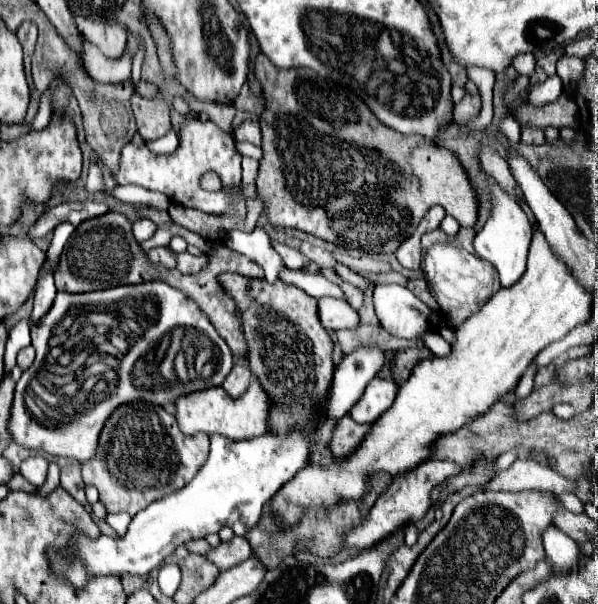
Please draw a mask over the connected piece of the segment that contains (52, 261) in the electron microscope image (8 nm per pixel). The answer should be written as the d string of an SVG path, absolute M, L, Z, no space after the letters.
M61 222L61 224L55 228L51 246L49 246L49 250L47 250L47 266L49 266L49 268L53 268L53 266L57 264L59 254L61 254L61 250L63 250L63 246L67 244L69 236L73 234L73 230L75 230L75 226L73 226L71 222Z

